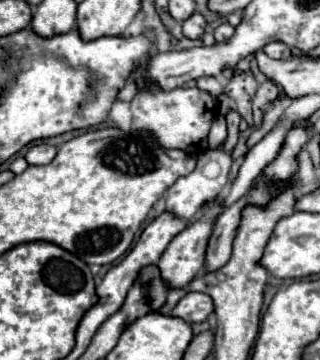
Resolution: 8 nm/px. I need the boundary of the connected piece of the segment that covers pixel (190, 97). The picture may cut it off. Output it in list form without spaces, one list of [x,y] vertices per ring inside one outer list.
[[[152,88],[152,90],[138,92],[134,96],[134,100],[130,102],[130,110],[134,116],[132,128],[148,130],[148,132],[156,134],[160,144],[164,144],[164,148],[192,152],[194,156],[208,150],[208,132],[210,132],[210,124],[216,116],[216,100],[210,94],[206,94],[198,88],[174,88],[170,92]]]

